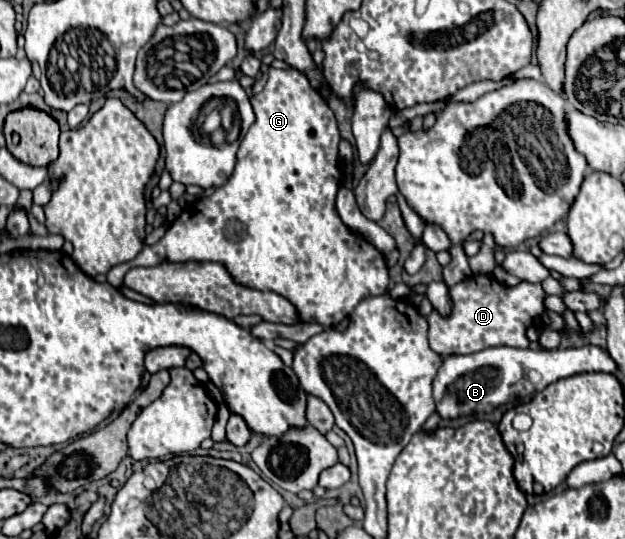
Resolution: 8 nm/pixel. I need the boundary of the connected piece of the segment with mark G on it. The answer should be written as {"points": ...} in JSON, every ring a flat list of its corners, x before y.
{"points":[[270,67,268,81,266,81,264,89,258,95,252,97,252,107,254,107,254,113,256,113,256,121,250,125,246,137,242,139,242,143,238,147,236,167,234,167,232,175,228,177,228,181,222,187,216,187,216,191,210,197,196,199,196,203,192,207,188,207,184,213,180,213,180,217,170,225,170,229,164,233,164,237,156,245,144,247,136,259,110,269,108,283,112,283,114,287,122,287,122,277,124,277,126,269,140,267,140,265,148,267,148,265,158,265,162,261,190,261,190,259,192,261,214,261,214,263,224,265,226,271,232,275,232,279,236,283,252,287,252,289,260,289,260,291,274,291,274,293,286,297,296,307,300,323,322,323,324,327,330,327,334,323,340,323,346,315,350,315,362,299,382,295,388,289,388,269,386,269,386,263,384,263,382,255,378,253,378,249,374,249,374,245,370,245,366,239,362,239,362,235,350,231,342,223,342,219,338,217,338,211,336,211,336,193,338,193,340,179,342,179,342,159,338,155,338,143,340,143,338,121,336,121,332,109,328,107,328,103,310,85,308,77,300,71,296,71,296,69,274,69,274,67]]}

